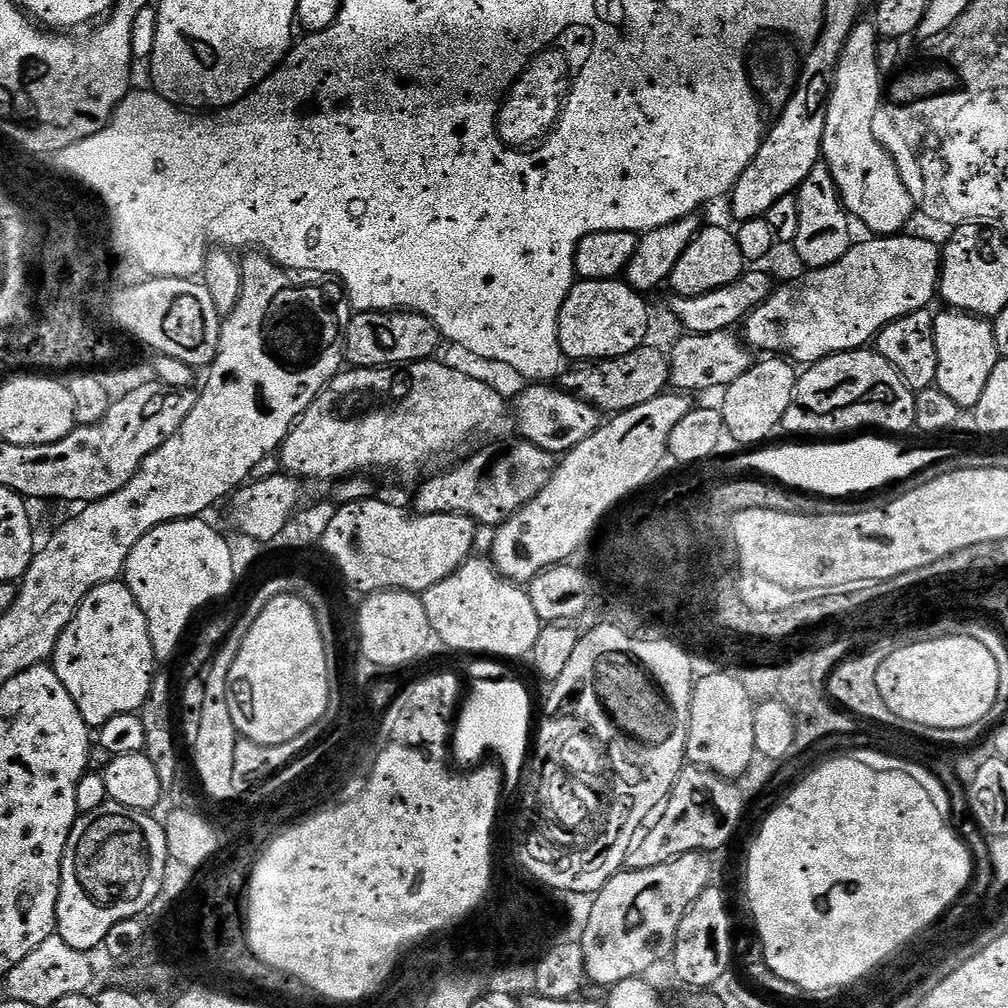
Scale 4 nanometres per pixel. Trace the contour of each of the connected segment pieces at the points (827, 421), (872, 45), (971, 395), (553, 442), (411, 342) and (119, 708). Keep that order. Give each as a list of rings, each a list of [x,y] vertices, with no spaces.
[[[857,350],[854,352],[839,352],[833,356],[828,356],[824,360],[819,360],[817,364],[805,367],[799,373],[796,381],[796,389],[792,395],[790,406],[784,415],[784,423],[782,425],[783,431],[793,432],[793,437],[796,438],[832,438],[835,432],[848,432],[844,434],[852,434],[857,430],[883,430],[888,434],[896,434],[892,432],[912,432],[915,429],[916,423],[914,422],[914,402],[916,401],[916,393],[911,392],[906,386],[906,382],[902,382],[902,378],[894,370],[894,366],[890,366],[890,362],[886,362],[886,358],[882,358],[874,350]]]
[[[872,22],[857,24],[848,35],[840,64],[836,67],[832,97],[828,99],[822,160],[834,178],[845,212],[849,217],[856,219],[857,216],[872,231],[869,233],[882,237],[894,236],[907,229],[904,227],[912,216],[912,196],[872,124],[880,108],[880,94],[882,98],[882,73],[878,70],[876,57],[877,39],[876,25]]]
[[[943,310],[934,316],[934,342],[936,343],[936,382],[935,387],[942,390],[951,401],[962,410],[975,409],[994,366],[1002,358],[998,346],[994,346],[994,330],[987,319],[972,316],[968,312]]]
[[[536,382],[514,400],[514,424],[520,427],[519,434],[525,441],[553,454],[563,454],[574,446],[586,442],[590,434],[600,429],[601,413],[570,393],[544,382]]]
[[[358,312],[344,333],[344,359],[352,368],[395,368],[433,359],[440,344],[442,337],[434,322],[417,312]]]
[[[111,580],[102,586],[94,586],[94,590],[86,594],[84,601],[76,607],[70,626],[62,630],[56,648],[52,651],[50,666],[58,674],[62,686],[66,686],[70,698],[74,698],[74,706],[78,706],[89,729],[100,730],[118,716],[139,713],[150,694],[153,676],[158,672],[158,661],[150,642],[146,614],[142,614],[127,584]]]

